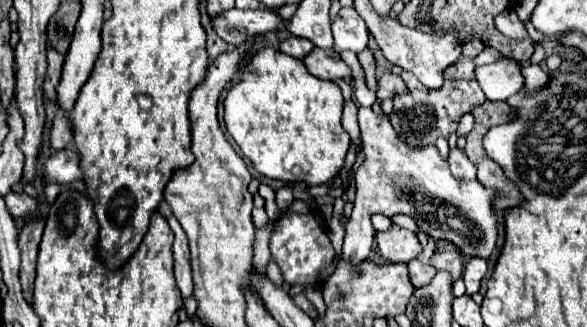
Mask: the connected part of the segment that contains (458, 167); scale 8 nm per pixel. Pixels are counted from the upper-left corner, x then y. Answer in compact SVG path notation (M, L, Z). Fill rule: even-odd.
M451 147L447 161L449 161L451 173L455 173L455 177L459 177L459 179L475 179L477 177L475 165L467 159L467 155L461 147Z

